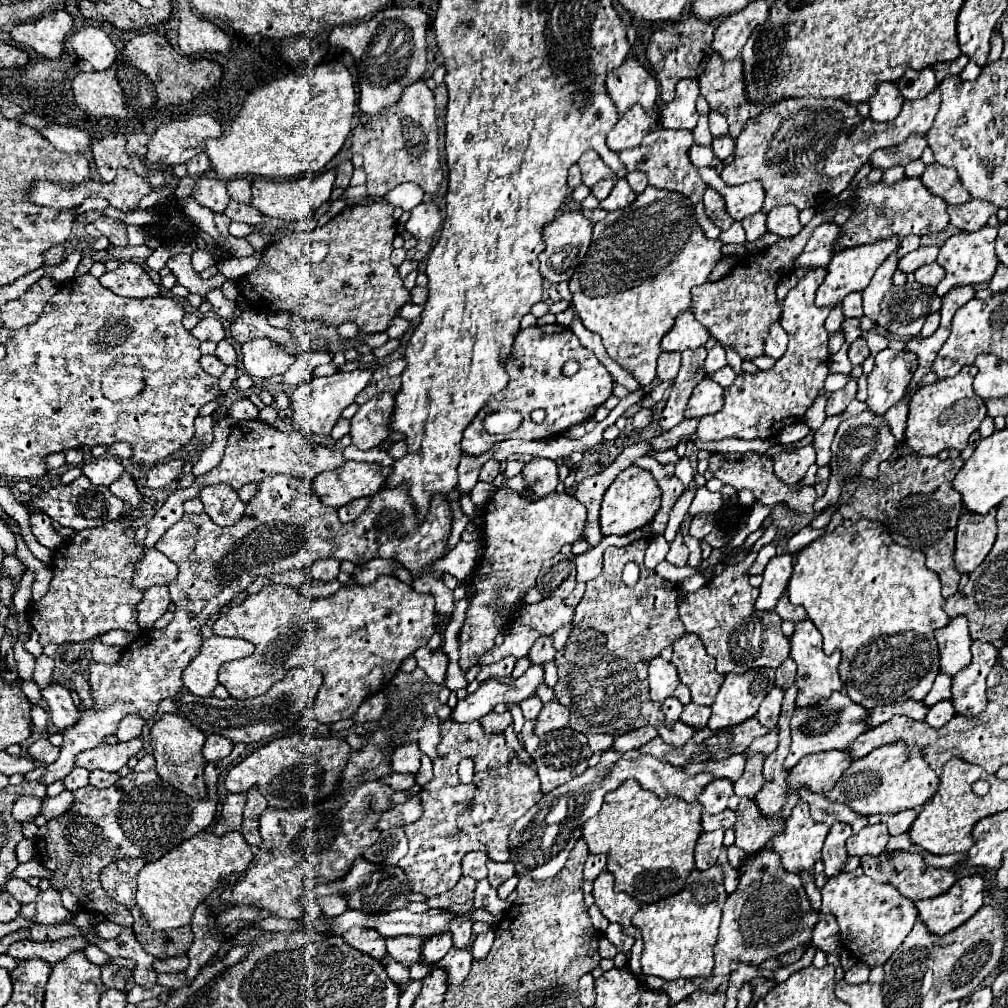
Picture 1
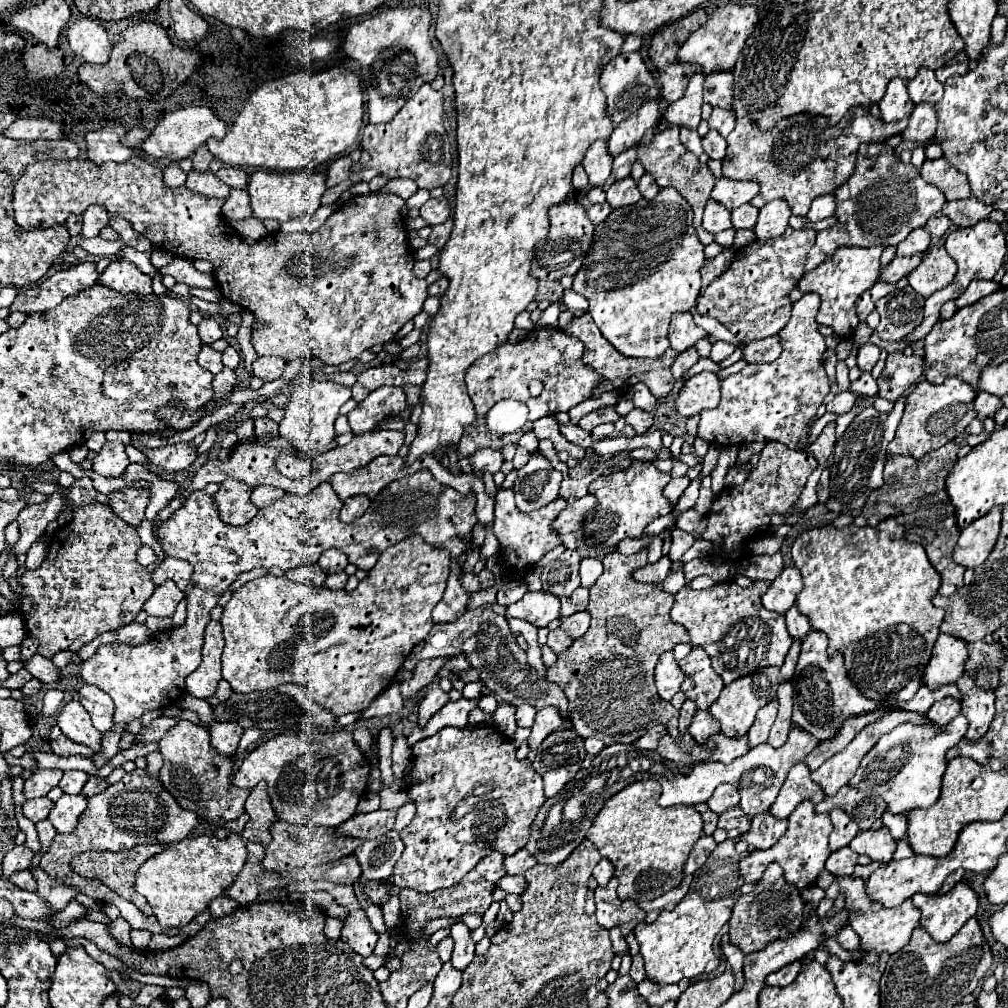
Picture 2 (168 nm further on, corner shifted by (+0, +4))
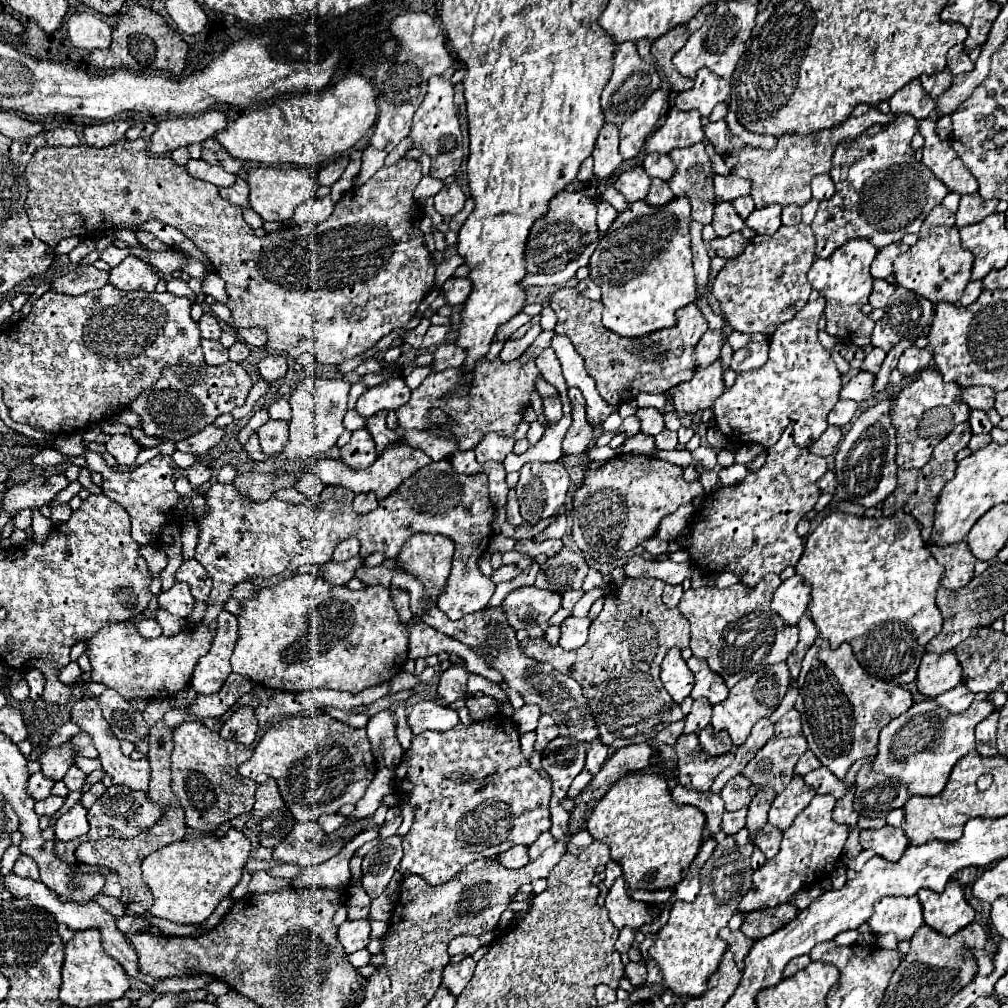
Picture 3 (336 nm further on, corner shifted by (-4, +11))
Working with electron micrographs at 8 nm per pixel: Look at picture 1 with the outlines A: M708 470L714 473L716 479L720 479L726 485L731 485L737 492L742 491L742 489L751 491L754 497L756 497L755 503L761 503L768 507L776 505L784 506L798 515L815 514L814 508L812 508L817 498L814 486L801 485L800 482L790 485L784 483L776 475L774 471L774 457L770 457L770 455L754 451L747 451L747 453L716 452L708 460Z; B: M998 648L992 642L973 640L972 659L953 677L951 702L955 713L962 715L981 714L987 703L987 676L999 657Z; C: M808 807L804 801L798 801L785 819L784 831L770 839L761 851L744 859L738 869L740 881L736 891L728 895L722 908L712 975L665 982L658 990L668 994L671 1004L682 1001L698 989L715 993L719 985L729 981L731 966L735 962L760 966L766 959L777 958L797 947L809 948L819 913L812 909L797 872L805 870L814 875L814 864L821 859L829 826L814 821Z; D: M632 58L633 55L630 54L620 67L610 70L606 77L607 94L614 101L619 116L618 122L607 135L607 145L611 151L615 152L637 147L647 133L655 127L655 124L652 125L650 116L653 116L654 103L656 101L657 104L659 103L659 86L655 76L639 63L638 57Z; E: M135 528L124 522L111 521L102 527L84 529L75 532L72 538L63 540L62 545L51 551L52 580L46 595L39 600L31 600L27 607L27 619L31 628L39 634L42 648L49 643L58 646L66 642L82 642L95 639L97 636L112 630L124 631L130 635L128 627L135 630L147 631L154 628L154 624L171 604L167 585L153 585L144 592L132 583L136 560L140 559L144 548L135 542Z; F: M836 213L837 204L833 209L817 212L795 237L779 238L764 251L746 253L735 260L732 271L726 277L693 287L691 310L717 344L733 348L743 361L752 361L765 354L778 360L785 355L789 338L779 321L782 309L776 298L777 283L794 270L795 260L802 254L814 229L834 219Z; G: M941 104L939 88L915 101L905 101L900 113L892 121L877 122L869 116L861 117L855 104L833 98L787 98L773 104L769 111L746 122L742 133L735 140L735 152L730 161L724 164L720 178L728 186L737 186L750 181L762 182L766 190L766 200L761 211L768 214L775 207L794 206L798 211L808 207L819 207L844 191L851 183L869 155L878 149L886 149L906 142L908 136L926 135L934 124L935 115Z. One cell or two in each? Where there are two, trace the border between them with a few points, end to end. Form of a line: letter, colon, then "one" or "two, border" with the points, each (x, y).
A: one
B: one
C: two, border (765, 848), (774, 850), (778, 854), (781, 864), (788, 871), (796, 873)
D: two, border (651, 113), (637, 103), (630, 106), (619, 116)
E: two, border (143, 592), (134, 608), (135, 619), (139, 628)
F: two, border (778, 320), (775, 320), (768, 327), (768, 334), (764, 342), (764, 354)
G: one

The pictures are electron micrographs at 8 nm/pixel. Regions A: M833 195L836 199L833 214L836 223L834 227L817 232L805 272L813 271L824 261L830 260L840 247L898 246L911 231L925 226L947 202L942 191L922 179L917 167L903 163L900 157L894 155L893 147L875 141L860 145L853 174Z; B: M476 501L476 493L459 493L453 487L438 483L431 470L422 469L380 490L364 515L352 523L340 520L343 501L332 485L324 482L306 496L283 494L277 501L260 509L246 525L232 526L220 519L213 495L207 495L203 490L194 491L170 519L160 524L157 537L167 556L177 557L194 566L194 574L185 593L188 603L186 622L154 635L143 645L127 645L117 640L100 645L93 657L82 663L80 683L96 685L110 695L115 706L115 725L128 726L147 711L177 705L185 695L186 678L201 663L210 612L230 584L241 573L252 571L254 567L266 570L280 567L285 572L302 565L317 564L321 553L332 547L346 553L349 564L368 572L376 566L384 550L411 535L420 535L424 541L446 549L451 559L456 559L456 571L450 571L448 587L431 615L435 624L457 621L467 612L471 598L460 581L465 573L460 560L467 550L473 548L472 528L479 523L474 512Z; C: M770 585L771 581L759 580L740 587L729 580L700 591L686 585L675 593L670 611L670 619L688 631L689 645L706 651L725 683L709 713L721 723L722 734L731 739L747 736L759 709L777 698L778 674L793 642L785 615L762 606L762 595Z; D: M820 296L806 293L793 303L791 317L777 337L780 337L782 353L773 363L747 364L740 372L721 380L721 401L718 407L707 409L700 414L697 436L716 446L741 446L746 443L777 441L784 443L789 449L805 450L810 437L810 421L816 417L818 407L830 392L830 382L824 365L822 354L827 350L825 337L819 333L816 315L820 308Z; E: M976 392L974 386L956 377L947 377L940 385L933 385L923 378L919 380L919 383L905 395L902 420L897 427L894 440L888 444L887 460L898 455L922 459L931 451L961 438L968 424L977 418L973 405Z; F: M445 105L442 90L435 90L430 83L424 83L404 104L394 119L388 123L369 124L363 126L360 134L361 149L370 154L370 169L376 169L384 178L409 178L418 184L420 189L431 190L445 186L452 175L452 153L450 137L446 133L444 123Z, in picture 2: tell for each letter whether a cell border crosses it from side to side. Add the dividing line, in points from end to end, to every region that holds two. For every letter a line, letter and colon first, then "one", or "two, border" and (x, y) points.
A: one
B: one
C: two, border (779, 667), (773, 664), (765, 666), (744, 676), (739, 676), (725, 685)
D: one
E: one
F: one

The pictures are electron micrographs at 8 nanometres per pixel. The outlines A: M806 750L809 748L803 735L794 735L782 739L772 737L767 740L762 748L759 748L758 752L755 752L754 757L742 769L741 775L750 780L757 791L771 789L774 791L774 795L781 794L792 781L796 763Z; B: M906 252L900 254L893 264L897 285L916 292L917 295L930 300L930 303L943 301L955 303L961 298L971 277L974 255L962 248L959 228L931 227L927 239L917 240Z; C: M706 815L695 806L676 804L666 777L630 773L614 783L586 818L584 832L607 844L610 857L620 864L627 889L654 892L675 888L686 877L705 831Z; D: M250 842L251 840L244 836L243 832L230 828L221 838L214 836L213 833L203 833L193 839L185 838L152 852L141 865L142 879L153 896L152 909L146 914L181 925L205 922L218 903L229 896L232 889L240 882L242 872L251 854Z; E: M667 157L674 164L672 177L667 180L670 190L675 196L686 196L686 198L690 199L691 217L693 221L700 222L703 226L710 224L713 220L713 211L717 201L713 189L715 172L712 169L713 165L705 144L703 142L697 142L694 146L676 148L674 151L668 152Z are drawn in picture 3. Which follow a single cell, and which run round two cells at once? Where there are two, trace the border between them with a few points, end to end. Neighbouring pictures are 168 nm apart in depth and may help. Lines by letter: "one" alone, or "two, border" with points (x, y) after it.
A: one
B: one
C: one
D: one
E: one

